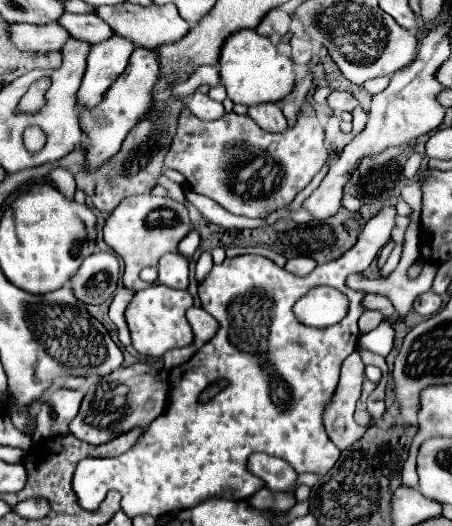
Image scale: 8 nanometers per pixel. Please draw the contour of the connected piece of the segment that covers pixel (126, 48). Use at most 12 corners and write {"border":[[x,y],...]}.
{"border":[[118,35],[92,45],[78,103],[98,105],[126,69],[134,43]]}

